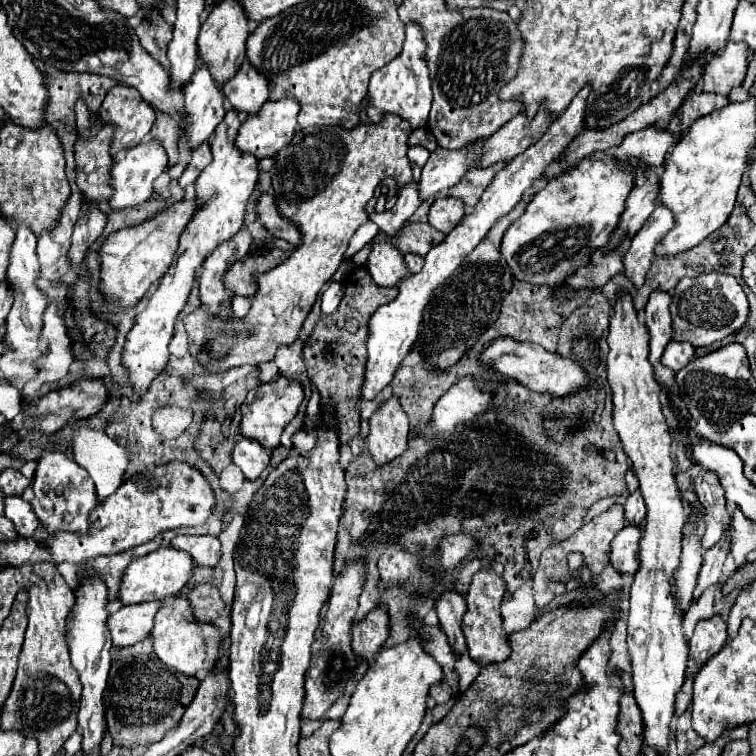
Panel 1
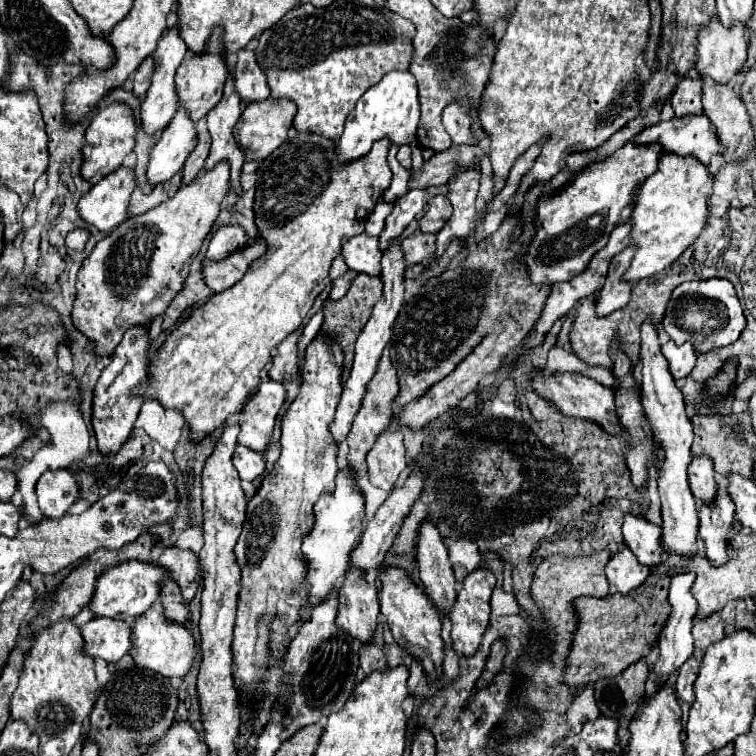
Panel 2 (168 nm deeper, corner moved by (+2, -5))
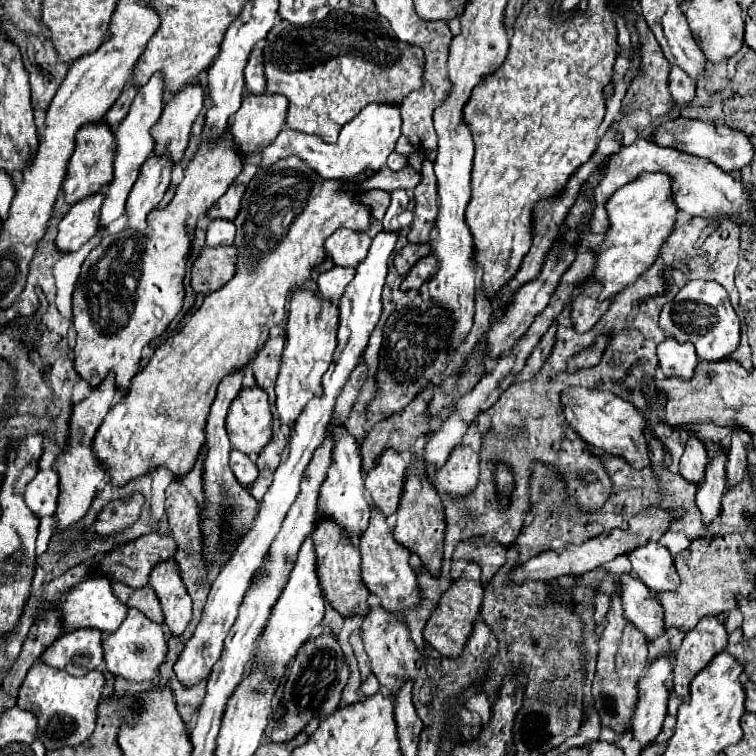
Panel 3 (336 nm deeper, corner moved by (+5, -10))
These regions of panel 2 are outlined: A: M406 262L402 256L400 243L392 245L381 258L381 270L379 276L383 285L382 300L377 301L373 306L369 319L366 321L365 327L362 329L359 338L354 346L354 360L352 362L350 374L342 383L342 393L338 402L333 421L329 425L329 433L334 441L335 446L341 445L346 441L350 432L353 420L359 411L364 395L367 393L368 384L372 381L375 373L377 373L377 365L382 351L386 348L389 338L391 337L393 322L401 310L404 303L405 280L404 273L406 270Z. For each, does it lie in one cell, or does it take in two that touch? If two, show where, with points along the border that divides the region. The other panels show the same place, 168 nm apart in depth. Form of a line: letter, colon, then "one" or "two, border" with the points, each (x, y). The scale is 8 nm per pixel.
A: one

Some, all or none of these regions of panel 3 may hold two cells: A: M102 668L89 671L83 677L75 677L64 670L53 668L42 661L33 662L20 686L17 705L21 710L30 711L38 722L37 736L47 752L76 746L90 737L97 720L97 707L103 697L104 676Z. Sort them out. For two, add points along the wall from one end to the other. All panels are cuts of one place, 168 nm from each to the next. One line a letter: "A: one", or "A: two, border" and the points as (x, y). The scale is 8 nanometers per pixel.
A: one

